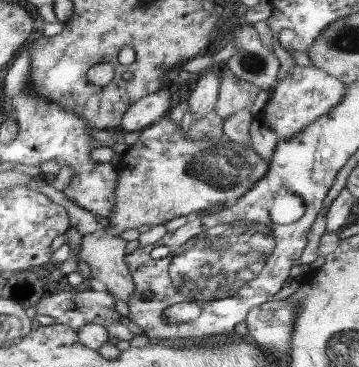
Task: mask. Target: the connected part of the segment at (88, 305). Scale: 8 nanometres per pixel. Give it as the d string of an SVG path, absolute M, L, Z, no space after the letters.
M72 287L69 291L52 288L35 306L38 315L50 315L56 324L64 324L78 331L87 323L107 327L121 321L122 317L115 305L108 291L77 291Z

